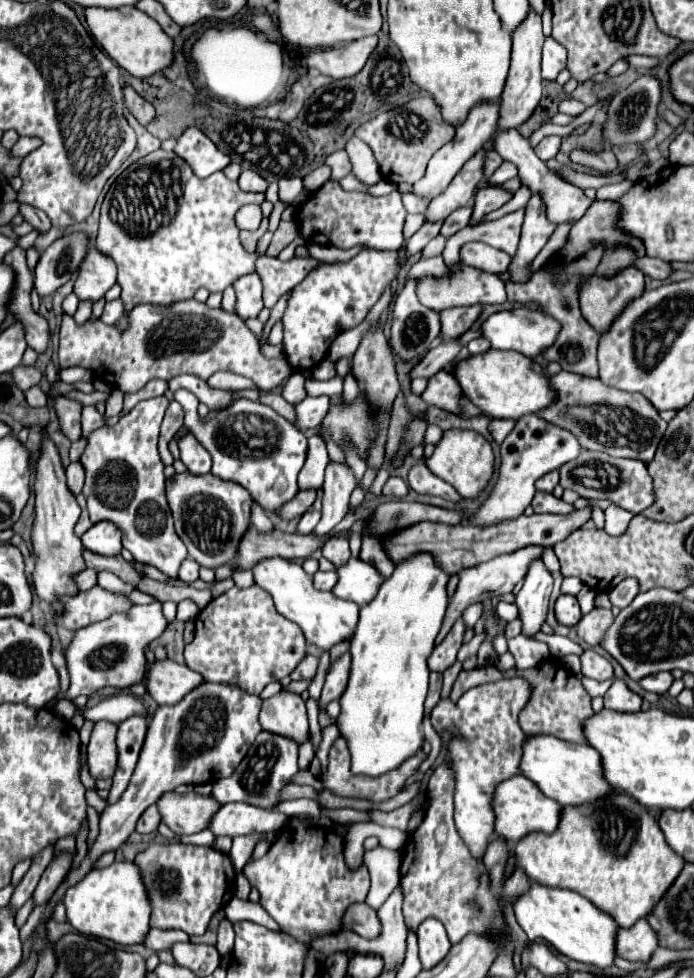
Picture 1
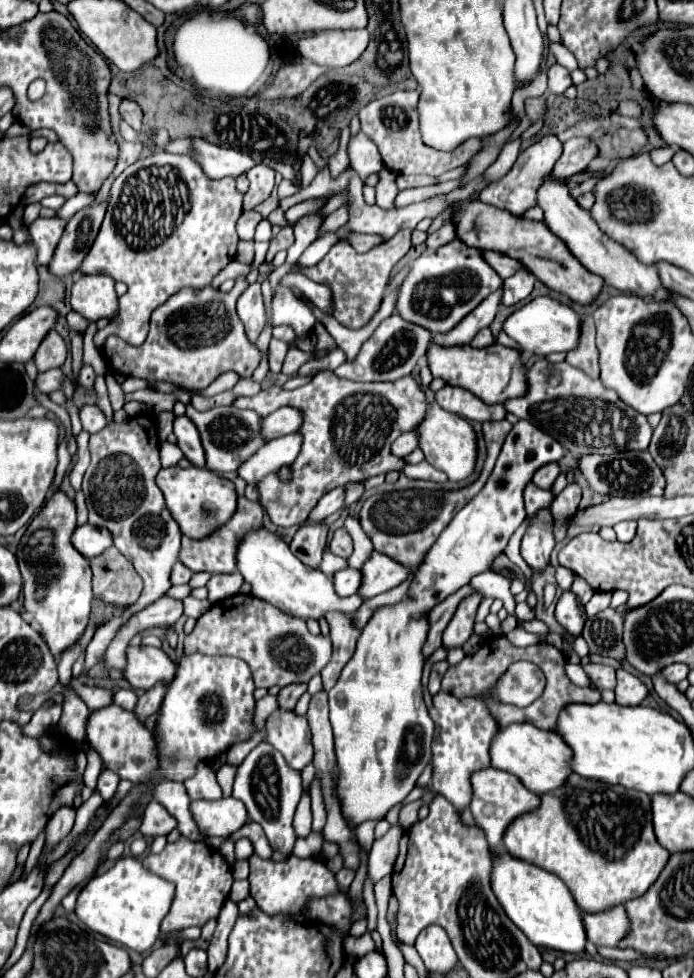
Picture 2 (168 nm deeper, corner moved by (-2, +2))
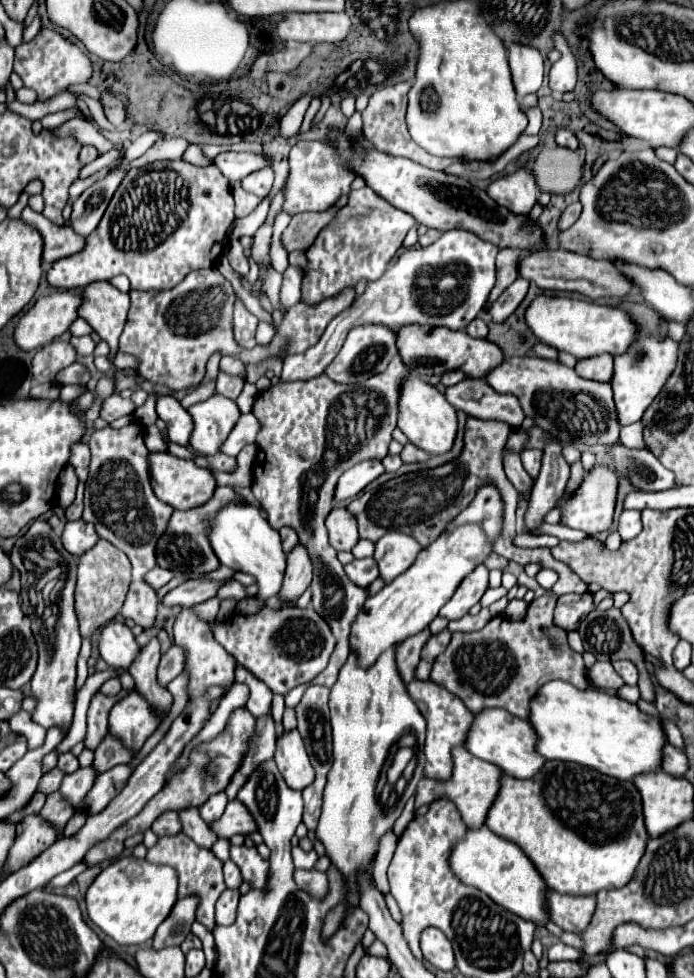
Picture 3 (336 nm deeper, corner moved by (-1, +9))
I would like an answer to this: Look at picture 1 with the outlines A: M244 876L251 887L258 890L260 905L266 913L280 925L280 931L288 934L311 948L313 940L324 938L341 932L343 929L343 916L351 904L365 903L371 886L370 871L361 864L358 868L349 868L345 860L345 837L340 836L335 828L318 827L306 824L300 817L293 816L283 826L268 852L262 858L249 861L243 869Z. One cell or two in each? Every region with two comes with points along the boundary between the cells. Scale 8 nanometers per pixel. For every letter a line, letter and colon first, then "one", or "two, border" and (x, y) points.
A: one

